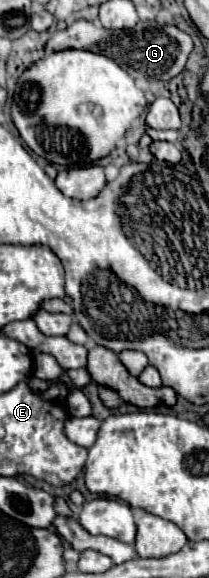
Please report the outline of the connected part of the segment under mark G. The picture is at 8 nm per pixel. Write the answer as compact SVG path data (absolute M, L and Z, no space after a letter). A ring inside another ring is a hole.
M139 21L133 29L119 31L107 31L101 25L93 23L73 23L67 29L57 31L49 39L49 49L87 49L93 53L101 53L117 61L117 65L123 67L133 79L145 81L169 81L183 69L179 65L179 43L173 37L169 37L161 27L155 29L155 25L149 21Z

